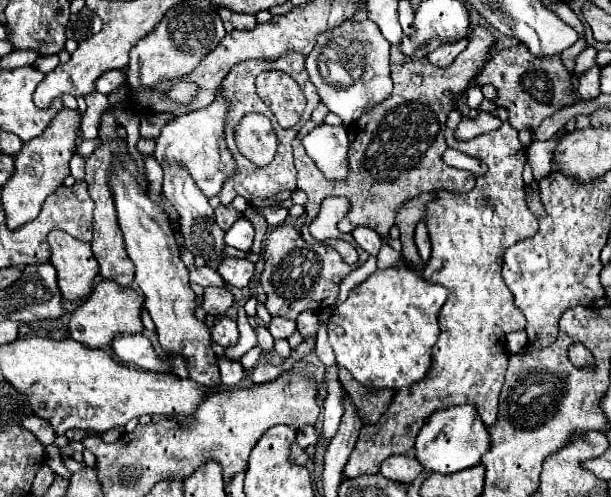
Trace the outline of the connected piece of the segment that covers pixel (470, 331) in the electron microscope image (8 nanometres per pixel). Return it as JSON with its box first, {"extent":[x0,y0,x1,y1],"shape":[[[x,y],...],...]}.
{"extent":[344,111,538,477],"shape":[[[450,111],[446,141],[452,149],[482,159],[488,171],[476,179],[472,191],[464,195],[438,191],[438,199],[426,205],[432,255],[422,269],[422,277],[444,285],[454,295],[440,311],[440,337],[432,349],[432,367],[420,383],[396,391],[380,423],[362,427],[352,457],[344,467],[346,477],[376,475],[386,457],[408,453],[424,421],[442,407],[474,403],[486,425],[498,419],[498,397],[508,367],[504,337],[508,331],[524,329],[526,325],[524,315],[514,307],[514,297],[500,275],[502,255],[510,245],[534,235],[538,231],[538,219],[526,203],[526,187],[522,181],[526,153],[510,123],[502,121],[498,129],[470,141],[458,141],[454,137],[458,123],[460,113]]]}

